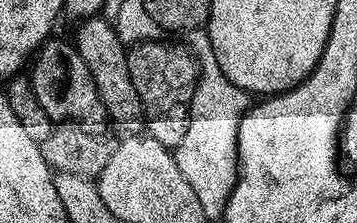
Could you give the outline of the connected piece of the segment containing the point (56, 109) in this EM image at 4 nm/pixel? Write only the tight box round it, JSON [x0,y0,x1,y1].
[31,37,107,128]

